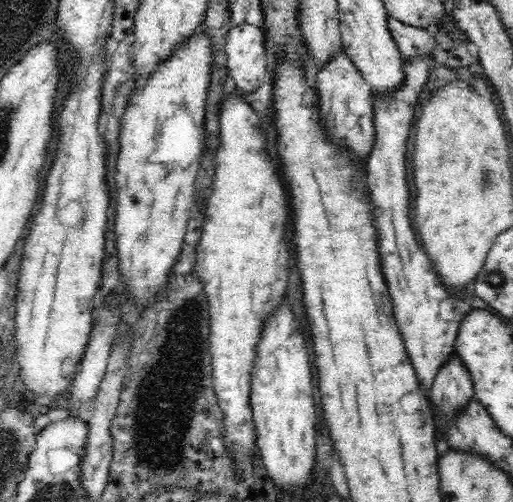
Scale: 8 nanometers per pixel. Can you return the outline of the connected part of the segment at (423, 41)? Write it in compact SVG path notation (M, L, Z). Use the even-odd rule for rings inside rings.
M390 16L387 19L387 26L403 58L411 60L418 56L432 57L435 41L428 30L402 23Z

